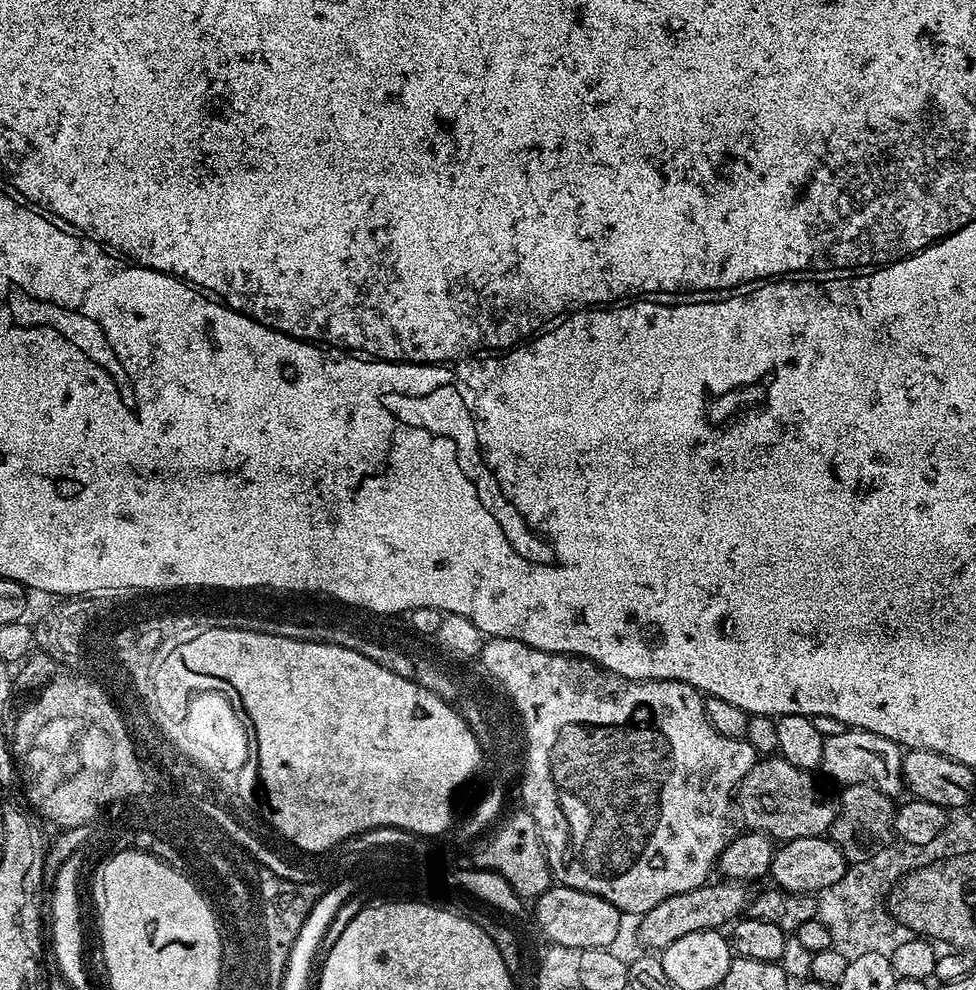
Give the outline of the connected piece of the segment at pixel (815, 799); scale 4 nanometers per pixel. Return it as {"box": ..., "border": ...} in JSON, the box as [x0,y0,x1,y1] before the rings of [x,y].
{"box":[734,758,838,842],"border":[[[760,758],[742,778],[734,797],[735,807],[740,807],[743,827],[753,832],[765,832],[773,841],[787,842],[798,838],[814,838],[831,833],[832,823],[838,807],[831,796],[812,772],[779,758]]]}

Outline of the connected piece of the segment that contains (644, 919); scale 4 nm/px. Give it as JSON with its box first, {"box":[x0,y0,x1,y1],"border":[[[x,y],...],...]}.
{"box":[639,879,749,950],"border":[[[721,879],[719,883],[709,882],[701,888],[686,890],[686,894],[674,894],[662,902],[658,902],[658,906],[654,906],[654,910],[645,912],[643,916],[639,917],[640,940],[648,947],[645,949],[663,950],[666,946],[670,946],[670,942],[678,942],[678,938],[682,938],[686,934],[715,932],[723,929],[724,923],[727,925],[729,922],[735,921],[748,907],[749,885],[738,880],[725,879]]]}

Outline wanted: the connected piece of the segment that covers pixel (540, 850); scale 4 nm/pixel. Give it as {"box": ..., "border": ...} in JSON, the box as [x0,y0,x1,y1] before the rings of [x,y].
{"box":[478,810,554,902],"border":[[[527,810],[519,811],[509,811],[495,825],[494,831],[488,837],[488,843],[479,849],[478,864],[481,869],[500,875],[517,897],[532,902],[546,889],[553,887],[554,877],[552,867],[548,864],[548,855],[544,852],[544,841],[540,839],[540,831],[534,818]]]}

